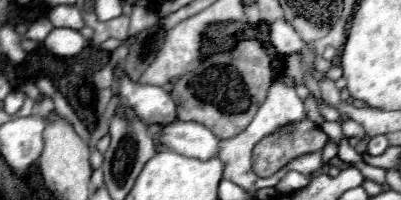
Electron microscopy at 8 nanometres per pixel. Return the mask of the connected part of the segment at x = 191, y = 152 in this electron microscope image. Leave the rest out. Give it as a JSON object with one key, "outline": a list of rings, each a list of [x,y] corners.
{"outline":[[[174,121],[162,127],[162,143],[186,157],[210,159],[218,153],[218,137],[198,123]]]}

